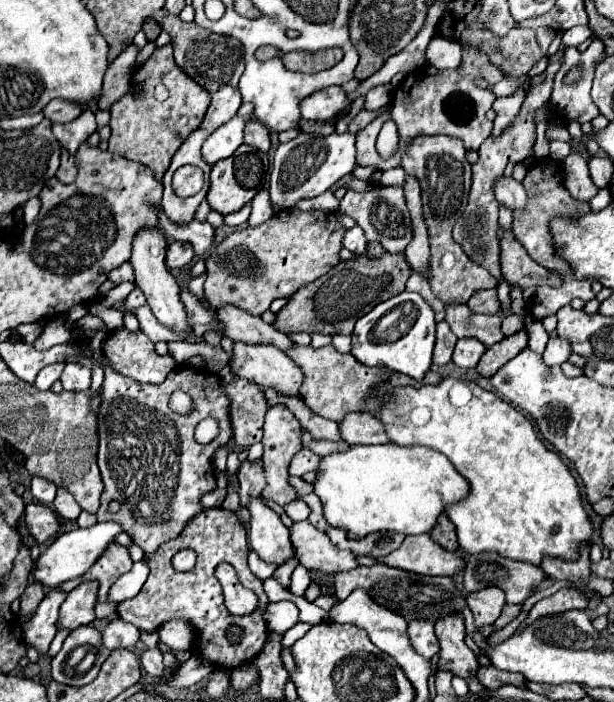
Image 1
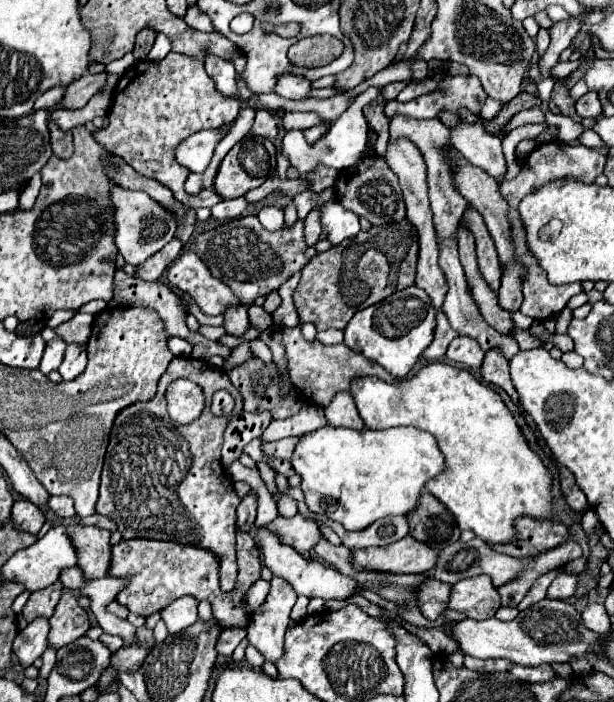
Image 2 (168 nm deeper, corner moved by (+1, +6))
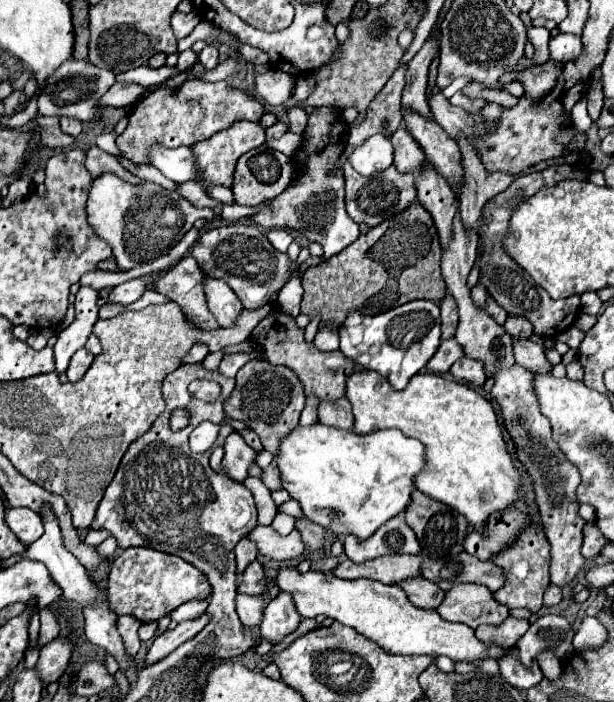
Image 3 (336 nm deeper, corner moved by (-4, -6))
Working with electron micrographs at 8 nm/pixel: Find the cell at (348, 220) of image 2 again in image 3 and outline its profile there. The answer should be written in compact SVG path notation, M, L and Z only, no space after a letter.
M317 108L309 116L309 126L305 130L305 144L299 150L301 180L297 182L297 186L291 186L283 194L279 194L269 208L255 214L253 222L267 230L273 228L299 230L307 236L309 242L319 242L323 246L325 258L339 254L343 248L355 242L361 236L359 224L355 224L345 212L345 192L343 192L345 180L343 172L335 170L335 162L341 156L345 144L347 144L347 126L343 124L339 110Z

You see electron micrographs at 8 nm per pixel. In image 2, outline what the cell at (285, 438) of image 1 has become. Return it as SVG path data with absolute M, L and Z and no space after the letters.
M252 440L250 444L246 444L246 446L244 446L244 454L248 454L248 456L250 456L252 460L256 460L256 462L258 462L258 460L266 460L268 464L272 462L272 458L268 458L268 456L262 454L262 450L260 450L260 440Z

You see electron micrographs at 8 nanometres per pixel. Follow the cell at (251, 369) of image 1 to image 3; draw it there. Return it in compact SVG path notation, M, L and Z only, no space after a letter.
M207 276L205 278L205 296L207 296L209 310L217 318L219 326L233 326L243 310L235 292L231 292L231 288L227 288L227 284L223 284L223 280Z

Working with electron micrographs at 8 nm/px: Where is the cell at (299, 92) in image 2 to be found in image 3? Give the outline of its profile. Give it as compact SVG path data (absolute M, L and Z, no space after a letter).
M267 70L263 74L255 74L255 96L271 106L283 106L295 88L295 80L291 74L281 70Z

